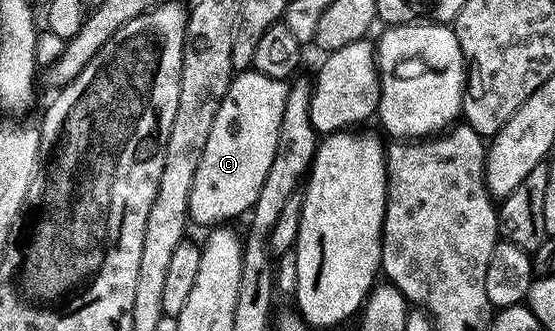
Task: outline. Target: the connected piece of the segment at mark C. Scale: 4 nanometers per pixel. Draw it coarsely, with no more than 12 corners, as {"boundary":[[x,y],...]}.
{"boundary":[[235,76],[190,200],[195,226],[245,218],[280,147],[290,85]]}

